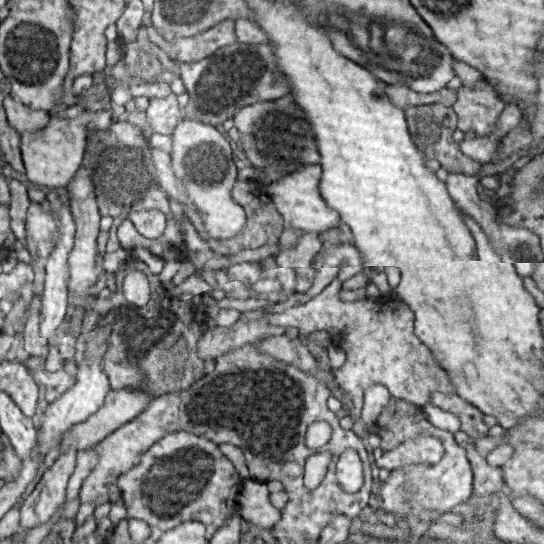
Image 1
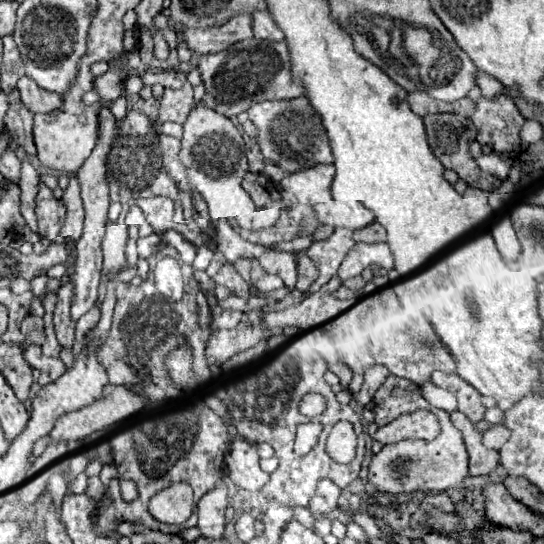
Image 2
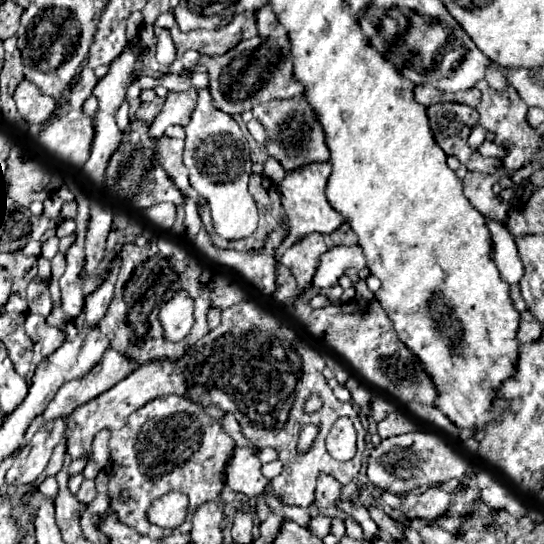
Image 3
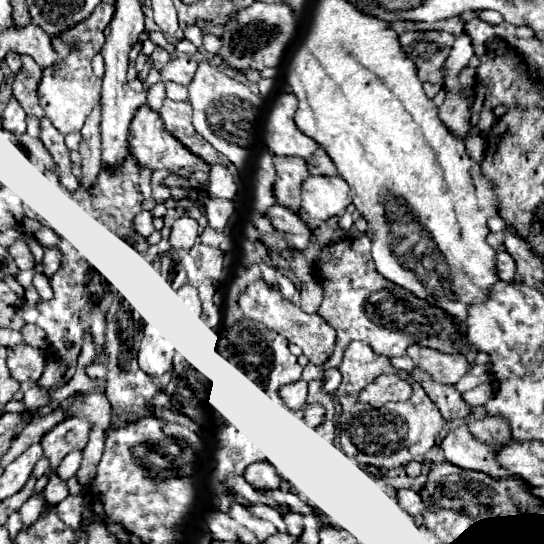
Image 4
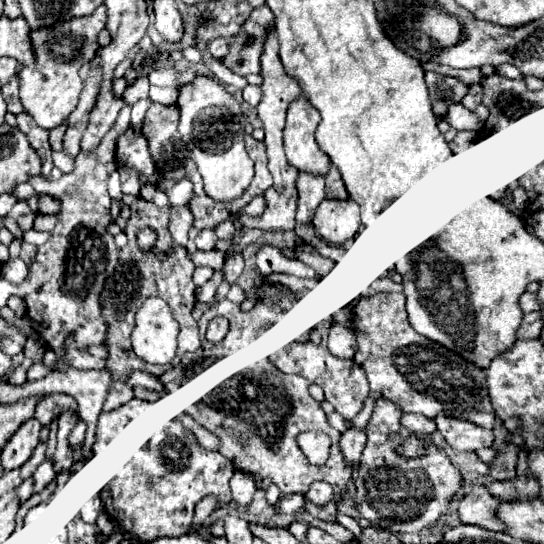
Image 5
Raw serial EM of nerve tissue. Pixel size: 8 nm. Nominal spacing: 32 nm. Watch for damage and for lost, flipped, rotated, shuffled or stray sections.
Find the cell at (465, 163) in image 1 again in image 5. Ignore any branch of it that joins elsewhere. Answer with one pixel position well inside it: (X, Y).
(445, 90)

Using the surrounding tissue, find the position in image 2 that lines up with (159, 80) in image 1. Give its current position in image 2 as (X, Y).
(175, 70)

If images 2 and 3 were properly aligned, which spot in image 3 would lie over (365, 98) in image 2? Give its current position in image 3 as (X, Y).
(368, 91)

